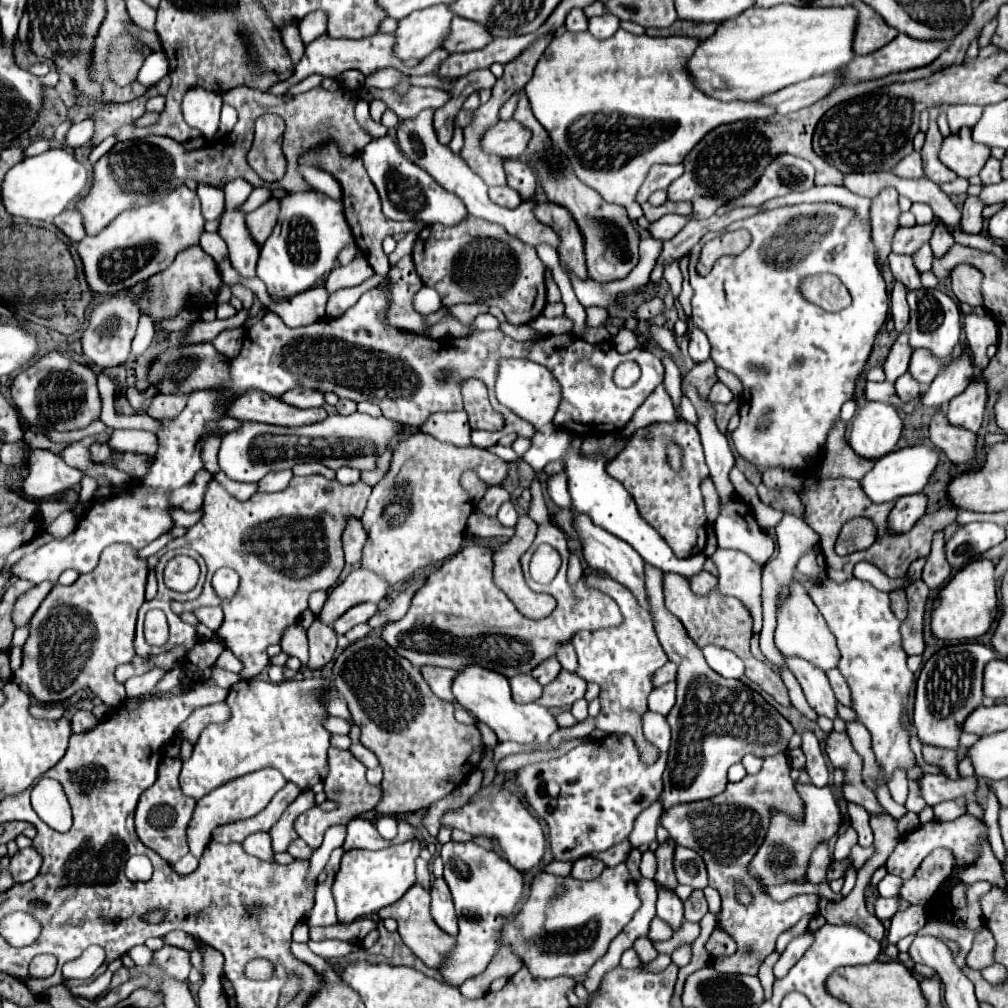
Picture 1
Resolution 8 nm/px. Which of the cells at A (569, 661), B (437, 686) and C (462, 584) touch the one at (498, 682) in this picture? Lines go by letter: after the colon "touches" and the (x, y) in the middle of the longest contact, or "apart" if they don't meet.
A: apart
B: touches (450, 687)
C: touches (485, 668)

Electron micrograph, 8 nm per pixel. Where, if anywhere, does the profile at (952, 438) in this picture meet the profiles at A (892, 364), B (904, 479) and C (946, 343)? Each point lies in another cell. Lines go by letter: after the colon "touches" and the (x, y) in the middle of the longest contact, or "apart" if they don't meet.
A: apart
B: touches (936, 449)
C: apart

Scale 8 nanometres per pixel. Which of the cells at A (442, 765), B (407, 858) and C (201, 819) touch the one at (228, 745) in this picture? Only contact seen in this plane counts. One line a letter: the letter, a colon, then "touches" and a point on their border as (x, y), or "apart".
A: touches (332, 681)
B: apart
C: touches (245, 775)

